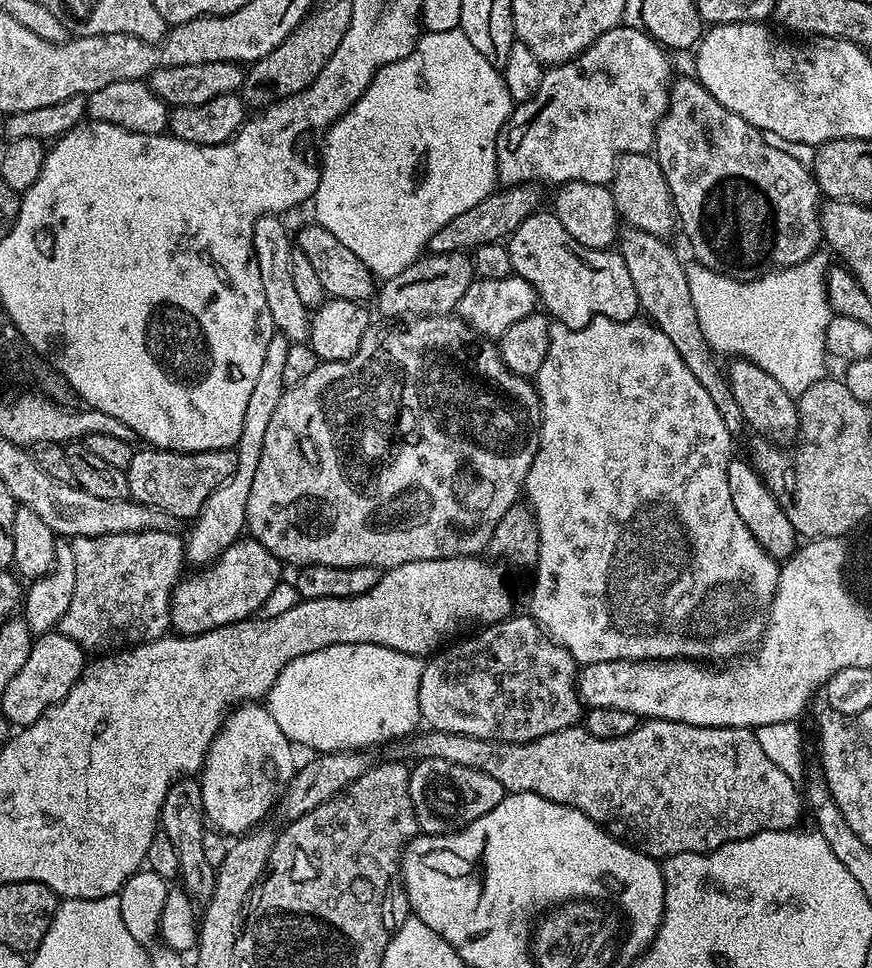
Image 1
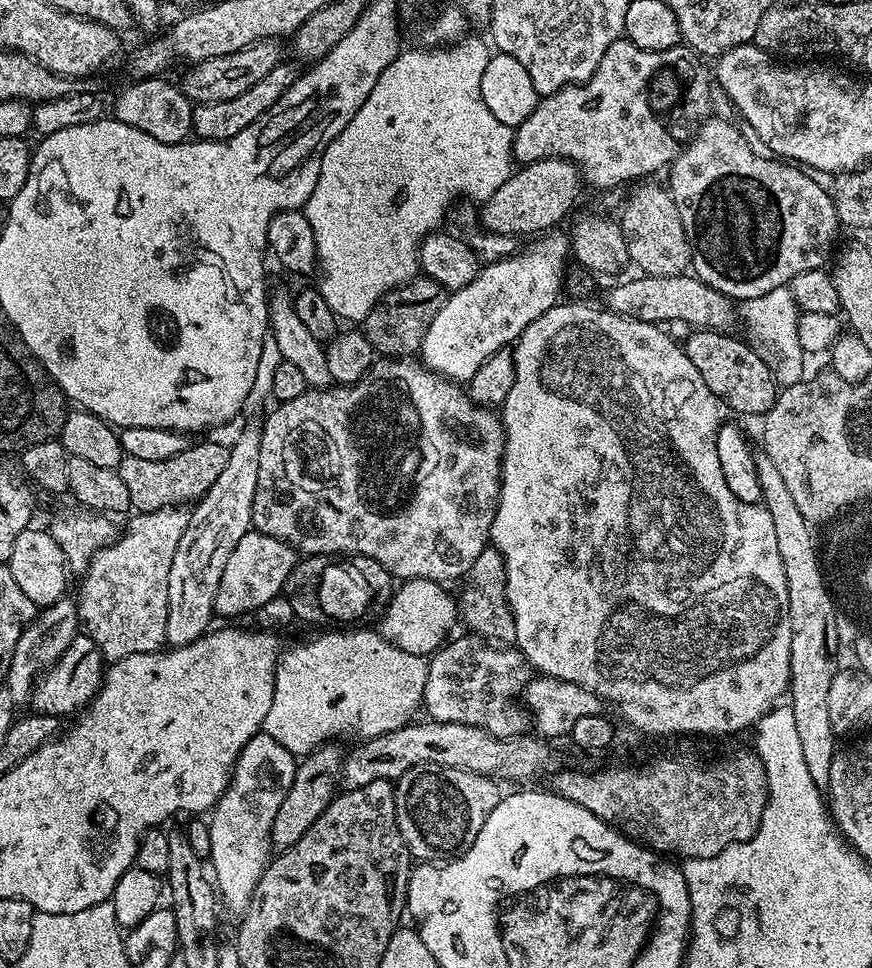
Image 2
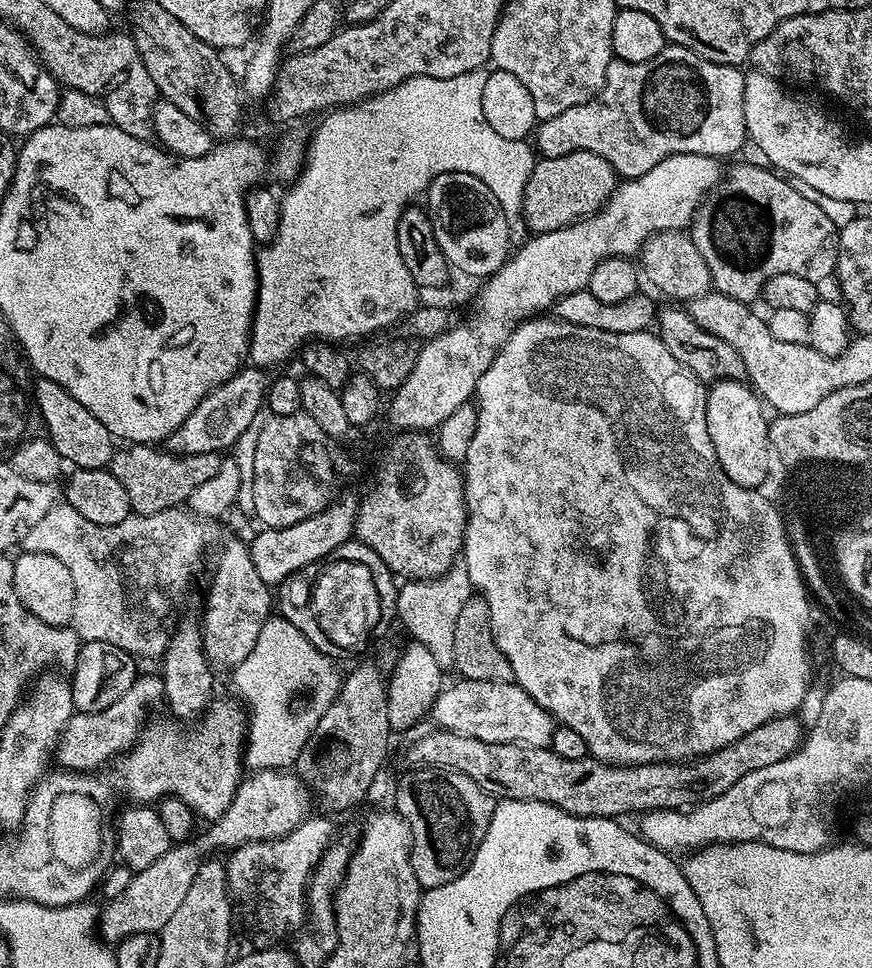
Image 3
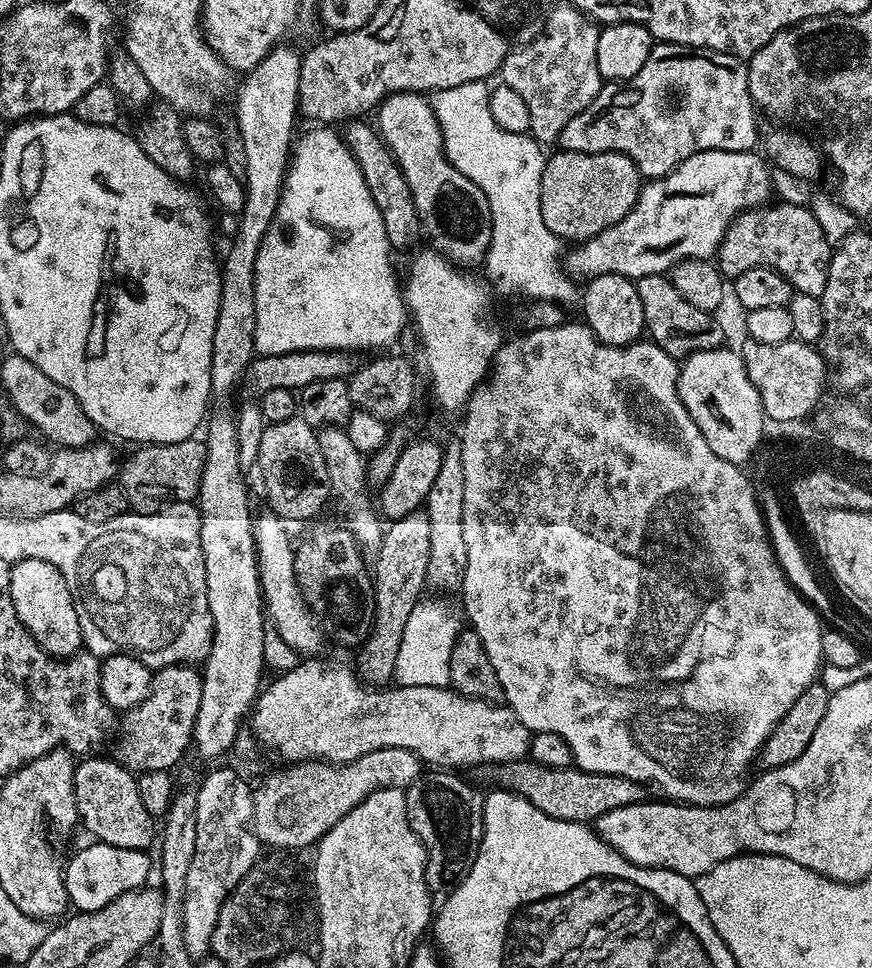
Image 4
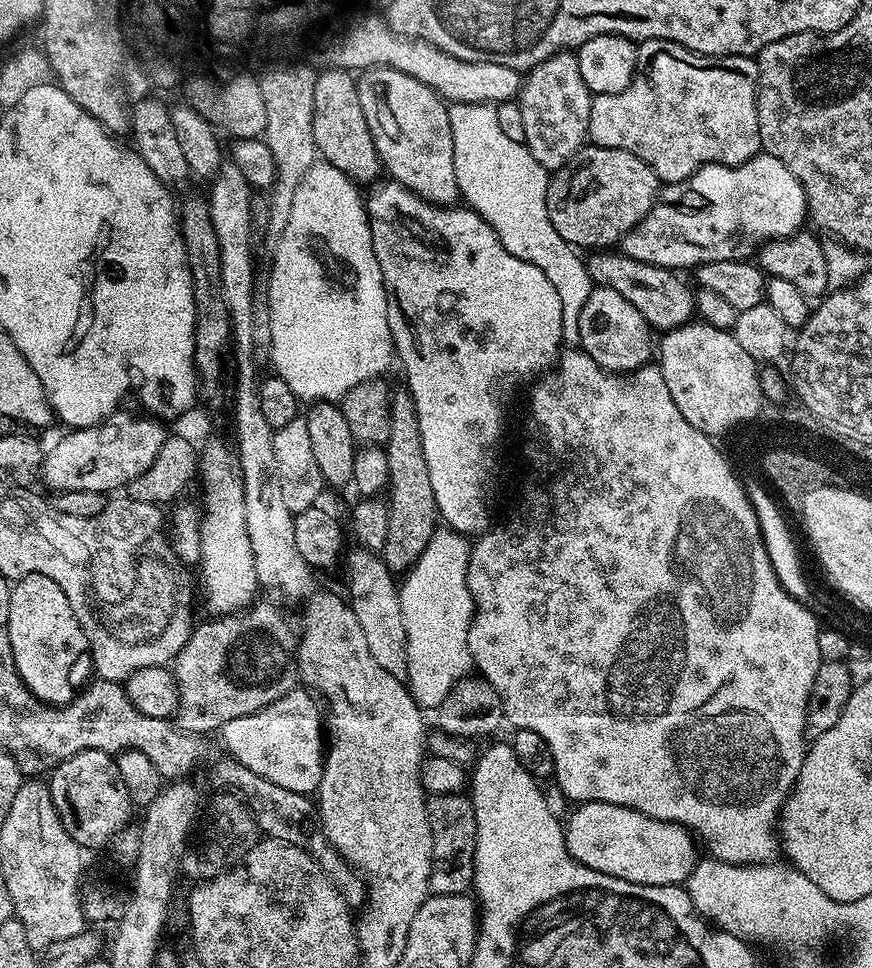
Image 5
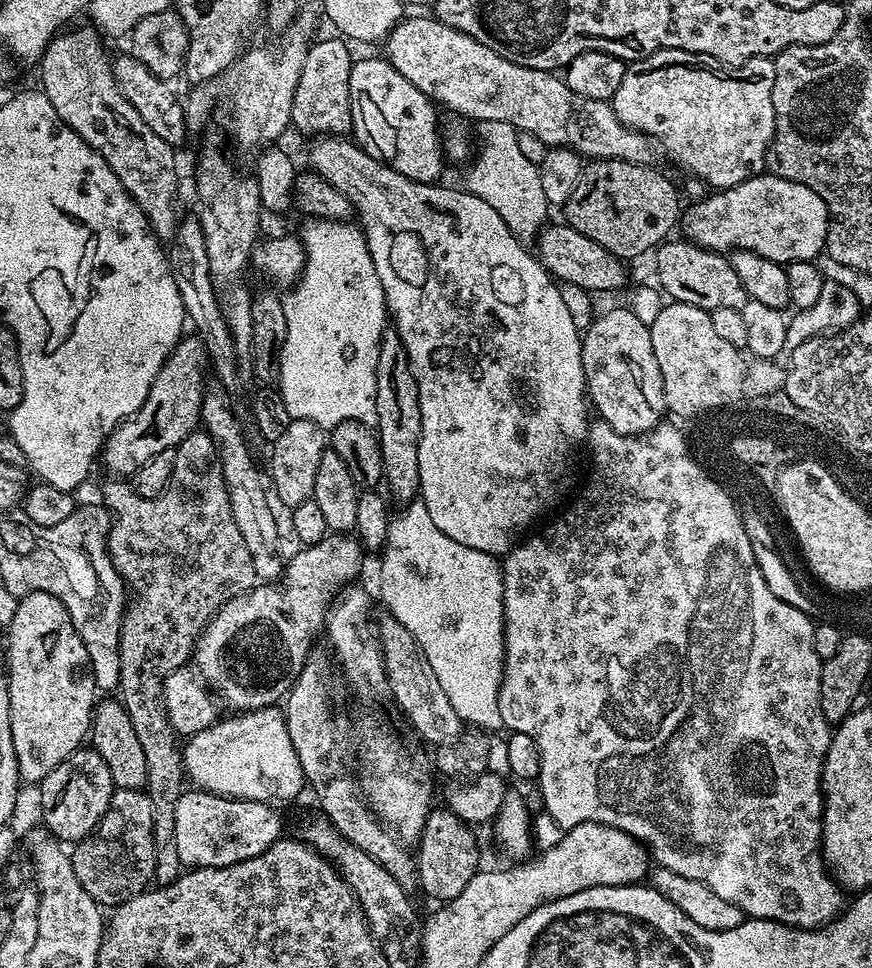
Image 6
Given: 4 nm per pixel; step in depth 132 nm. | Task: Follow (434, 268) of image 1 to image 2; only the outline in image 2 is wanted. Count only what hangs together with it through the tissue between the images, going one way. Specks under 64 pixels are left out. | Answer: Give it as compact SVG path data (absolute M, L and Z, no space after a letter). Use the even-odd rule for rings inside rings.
M423 274L387 292L362 322L364 337L371 342L373 353L384 358L406 358L419 353L426 330L434 322L434 314L442 310L445 299L446 289Z

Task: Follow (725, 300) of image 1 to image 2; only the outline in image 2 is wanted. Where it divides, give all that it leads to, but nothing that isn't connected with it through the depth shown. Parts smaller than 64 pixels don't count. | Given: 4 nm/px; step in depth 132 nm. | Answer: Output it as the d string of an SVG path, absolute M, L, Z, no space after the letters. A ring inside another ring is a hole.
M788 286L775 288L770 290L770 294L762 294L753 300L745 300L738 308L739 319L741 316L745 326L748 327L747 335L762 349L763 355L770 361L775 379L784 386L796 384L806 376L806 371L804 372L806 353L798 342L800 314L801 311L796 307L792 297L792 289Z

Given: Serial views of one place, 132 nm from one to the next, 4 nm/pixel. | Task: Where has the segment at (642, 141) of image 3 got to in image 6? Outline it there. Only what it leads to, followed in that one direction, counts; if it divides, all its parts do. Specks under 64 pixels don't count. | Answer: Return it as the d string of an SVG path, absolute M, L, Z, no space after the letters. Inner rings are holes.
M663 48L642 60L631 61L625 67L622 86L618 86L618 90L612 95L610 103L614 114L618 114L618 118L626 127L632 128L635 132L641 132L643 136L649 136L662 149L663 155L665 152L678 167L685 168L689 172L687 174L689 177L703 180L705 185L712 190L738 186L738 182L746 182L751 176L761 175L766 168L766 161L772 147L772 135L776 133L776 115L774 114L774 98L772 97L774 94L775 65L775 59L759 56L758 58L750 58L746 63L739 66L729 66L702 54Z

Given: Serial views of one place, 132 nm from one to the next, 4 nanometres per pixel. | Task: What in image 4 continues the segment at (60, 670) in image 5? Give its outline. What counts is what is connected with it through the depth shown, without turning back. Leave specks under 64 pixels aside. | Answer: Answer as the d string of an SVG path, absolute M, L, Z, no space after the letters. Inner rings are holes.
M26 558L10 567L10 598L14 602L14 610L26 626L26 630L38 642L42 650L46 650L49 656L57 658L67 658L81 651L84 639L82 630L78 626L78 614L70 594L70 586L66 586L66 578L58 574L55 566L50 566L50 562L42 562L42 558Z

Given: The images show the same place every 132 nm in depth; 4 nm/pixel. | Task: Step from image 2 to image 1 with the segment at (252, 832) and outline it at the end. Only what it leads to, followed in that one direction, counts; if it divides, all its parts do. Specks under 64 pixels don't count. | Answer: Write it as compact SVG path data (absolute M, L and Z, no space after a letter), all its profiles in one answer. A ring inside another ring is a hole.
M246 702L229 711L212 739L199 777L204 814L211 827L225 834L244 834L255 829L263 821L260 819L273 811L296 773L298 761L292 751L292 741L278 730L278 722L274 722L263 703Z

